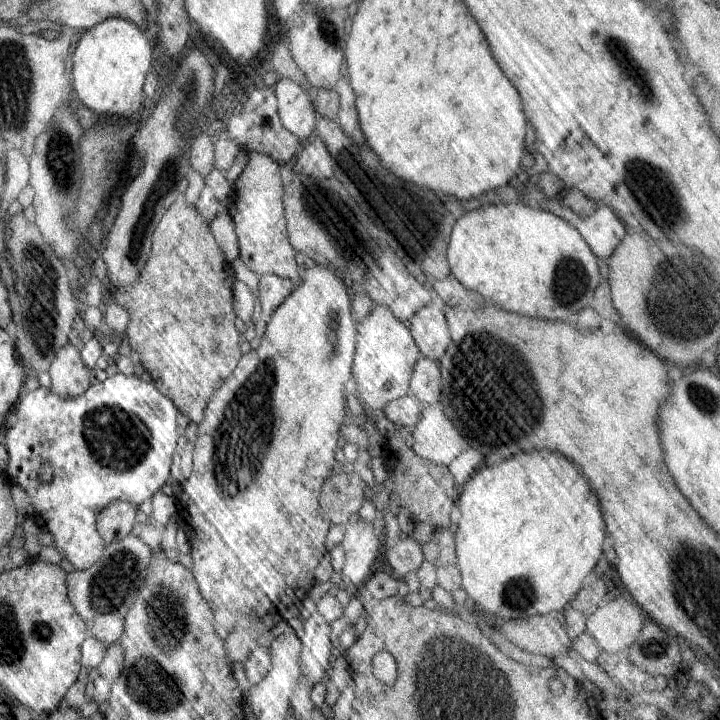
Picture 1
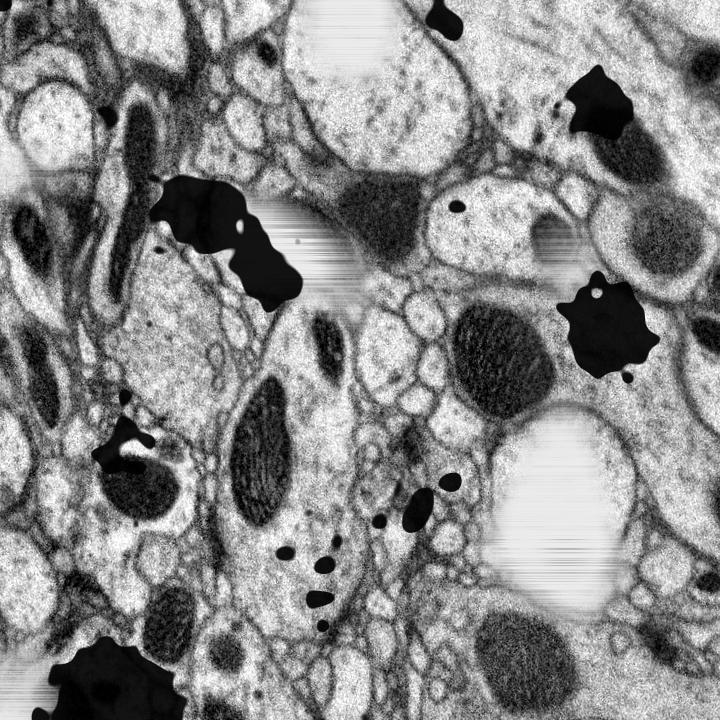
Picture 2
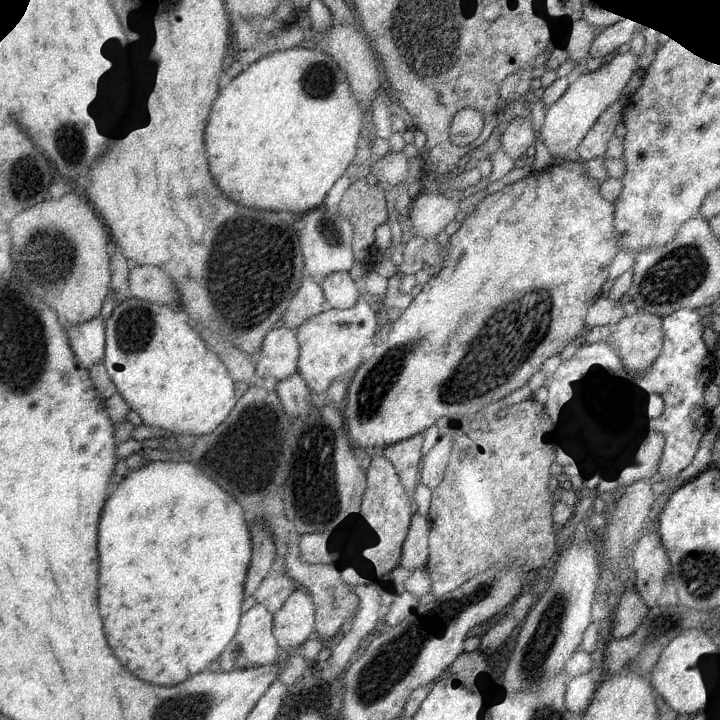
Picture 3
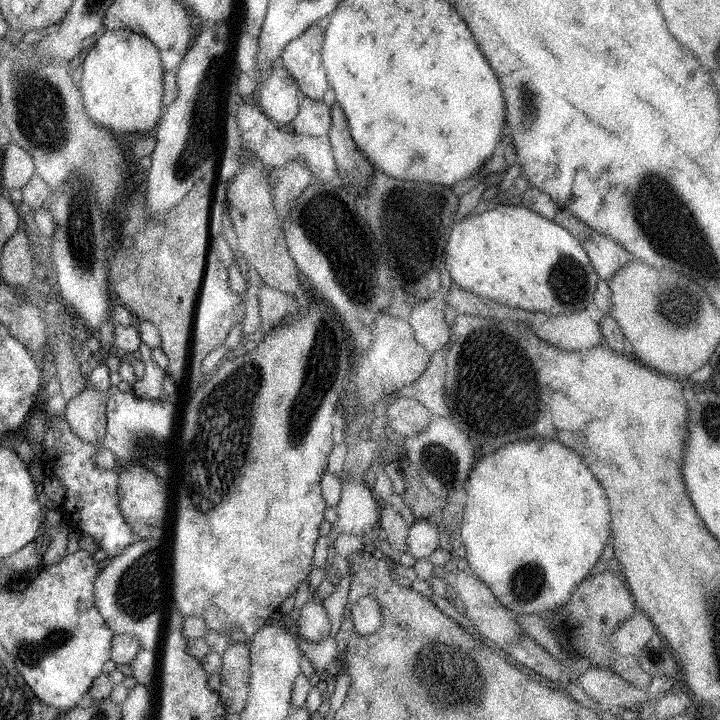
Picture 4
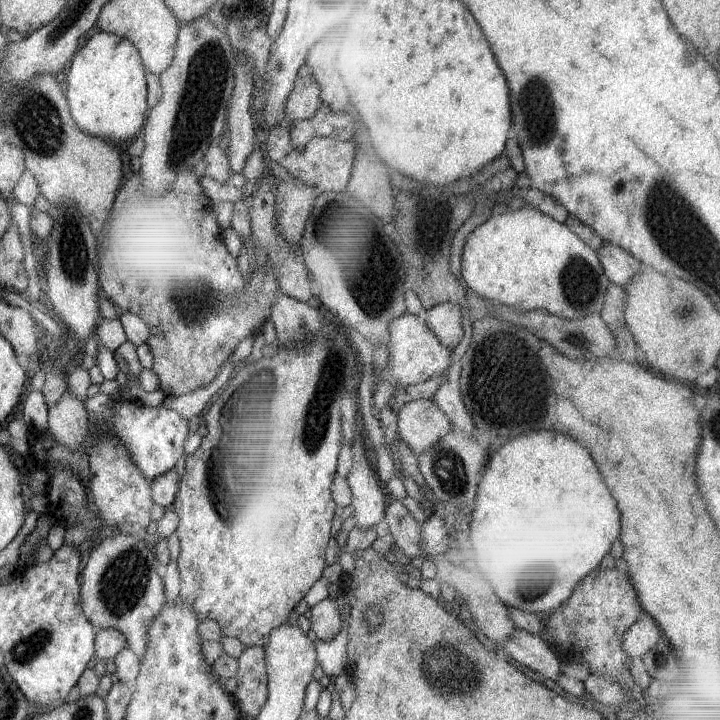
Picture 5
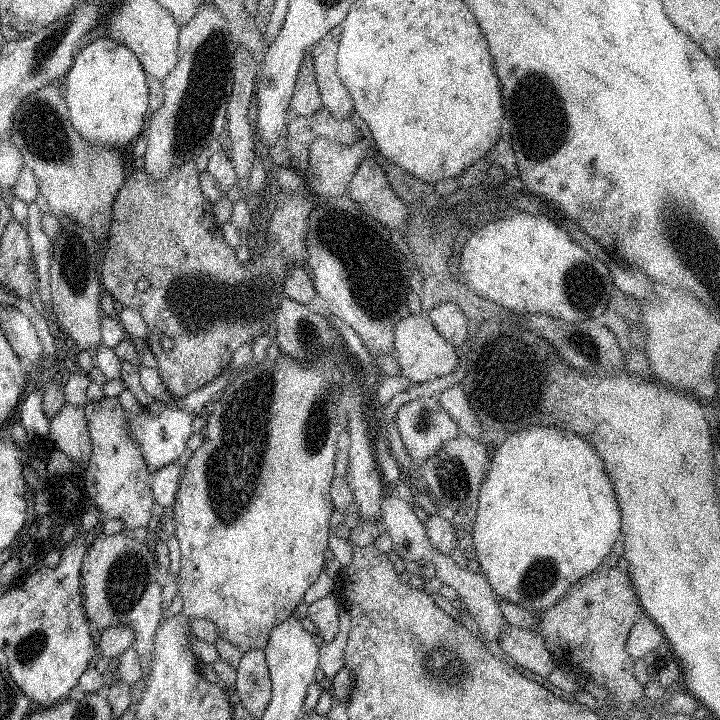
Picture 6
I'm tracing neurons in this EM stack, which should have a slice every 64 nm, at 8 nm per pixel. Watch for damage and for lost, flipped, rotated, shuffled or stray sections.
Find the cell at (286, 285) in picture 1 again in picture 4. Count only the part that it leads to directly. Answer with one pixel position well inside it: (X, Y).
(274, 307)

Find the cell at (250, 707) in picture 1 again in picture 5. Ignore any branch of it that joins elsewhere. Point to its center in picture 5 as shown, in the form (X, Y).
(290, 658)

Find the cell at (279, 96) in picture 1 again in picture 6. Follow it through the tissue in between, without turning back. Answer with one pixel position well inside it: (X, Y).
(306, 100)

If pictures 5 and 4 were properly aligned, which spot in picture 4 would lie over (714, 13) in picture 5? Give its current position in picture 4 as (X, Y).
(710, 12)

